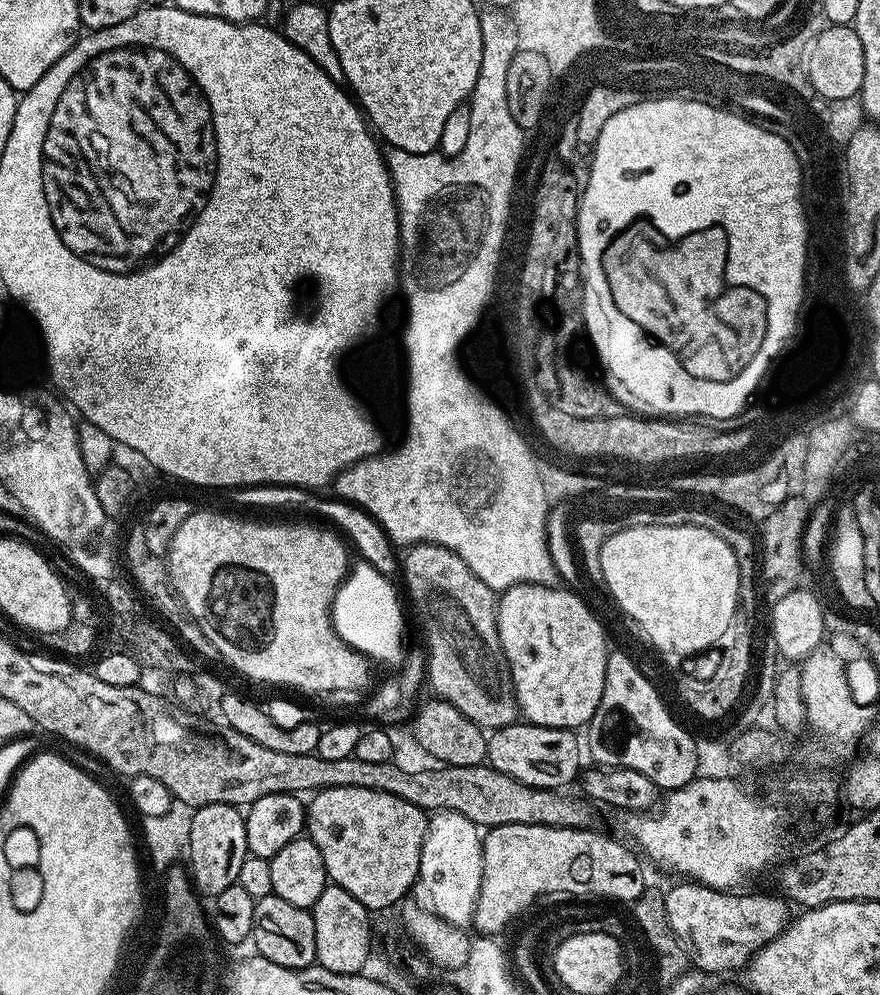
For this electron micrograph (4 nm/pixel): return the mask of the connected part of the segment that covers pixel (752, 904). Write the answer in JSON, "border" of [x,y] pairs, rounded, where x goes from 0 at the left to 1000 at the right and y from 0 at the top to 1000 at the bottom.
{"border":[[[768,887],[773,888],[755,896],[757,923],[761,923],[773,950],[781,955],[785,968],[797,973],[797,978],[844,974],[863,953],[880,947],[898,928],[897,910],[885,899],[835,901],[835,895],[805,892],[801,888]]]}

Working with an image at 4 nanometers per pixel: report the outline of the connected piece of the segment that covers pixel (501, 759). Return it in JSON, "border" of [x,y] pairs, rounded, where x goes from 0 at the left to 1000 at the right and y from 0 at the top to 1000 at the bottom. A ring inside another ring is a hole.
{"border":[[[599,726],[576,728],[563,733],[555,740],[555,763],[553,771],[560,772],[563,776],[575,778],[589,786],[593,786],[603,792],[630,792],[633,794],[644,793],[644,788],[656,783],[661,776],[659,768],[659,756],[661,760],[661,744],[649,732],[626,732],[625,730],[611,730]]]}

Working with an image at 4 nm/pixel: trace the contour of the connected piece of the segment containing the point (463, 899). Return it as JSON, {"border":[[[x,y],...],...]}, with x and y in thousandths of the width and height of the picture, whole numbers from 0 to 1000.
{"border":[[[519,816],[490,817],[484,842],[480,846],[480,858],[477,859],[476,887],[482,888],[486,901],[491,904],[489,913],[506,927],[523,934],[531,934],[539,926],[542,907],[545,904],[548,874],[550,873],[549,839],[544,829],[534,826],[528,819]]]}

